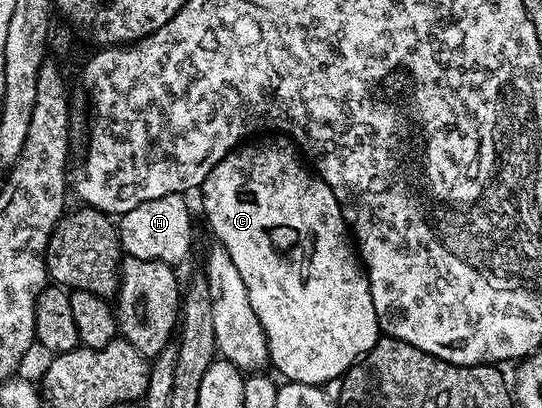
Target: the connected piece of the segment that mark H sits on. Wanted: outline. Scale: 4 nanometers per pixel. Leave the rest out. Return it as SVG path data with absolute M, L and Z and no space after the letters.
M185 194L165 195L124 212L116 223L123 252L131 259L155 259L171 265L184 262L190 255L190 207L186 199Z

